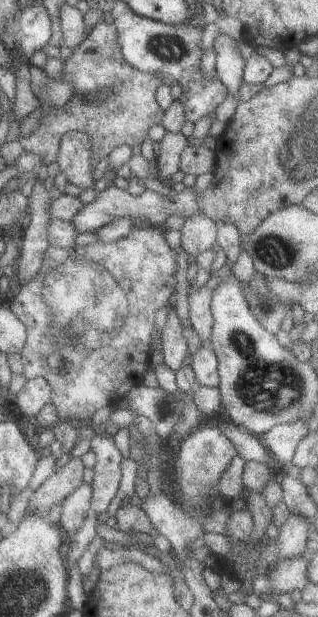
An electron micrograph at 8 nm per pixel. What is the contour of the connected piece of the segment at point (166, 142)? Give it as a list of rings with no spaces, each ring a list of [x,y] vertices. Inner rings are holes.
[[[164,132],[160,142],[160,151],[155,155],[155,169],[158,177],[164,186],[170,189],[173,184],[170,176],[178,169],[178,160],[182,150],[186,148],[187,139],[180,132]]]

